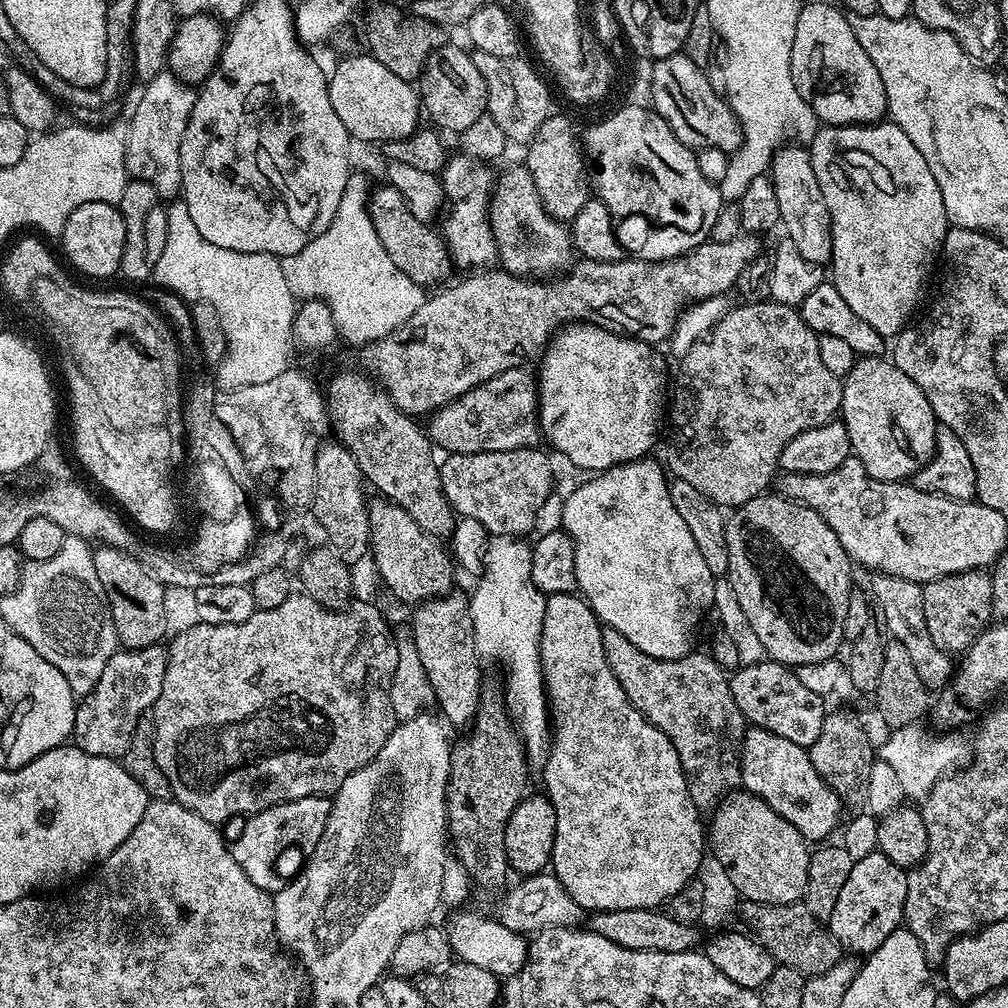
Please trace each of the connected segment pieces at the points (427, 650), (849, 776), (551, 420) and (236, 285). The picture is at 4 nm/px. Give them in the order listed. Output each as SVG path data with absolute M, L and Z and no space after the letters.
M453 590L447 596L436 596L433 600L417 604L410 629L418 658L422 658L422 670L426 670L426 678L430 678L435 707L440 707L439 715L449 725L452 723L461 730L467 729L476 719L482 699L482 661L474 646L474 622L468 613L468 601L469 597L465 593L463 596L459 590Z
M829 711L822 722L822 734L808 748L814 770L836 791L845 809L860 810L867 805L870 790L870 770L874 763L874 744L864 729L864 724L848 712Z
M573 322L561 327L539 361L538 415L543 439L549 440L574 467L585 468L588 474L645 459L656 444L656 427L663 416L665 419L666 389L670 384L670 372L668 376L664 360L656 352L646 341L634 340L596 322Z
M173 199L167 209L166 247L162 249L162 258L158 258L154 280L161 289L175 292L184 301L209 303L217 311L227 340L227 352L215 365L215 383L223 391L233 392L242 386L258 386L258 382L270 382L270 378L278 378L278 374L289 371L288 344L290 348L298 300L293 296L290 286L286 286L280 260L265 252L222 250L222 246L206 242L206 238L198 234L198 226L194 226L194 218L190 218L183 199Z

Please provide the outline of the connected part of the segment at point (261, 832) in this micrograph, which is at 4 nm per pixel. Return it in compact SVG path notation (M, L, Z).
M311 796L297 800L285 800L283 804L275 804L261 812L253 812L243 821L240 836L231 841L230 851L234 862L242 866L246 878L254 882L262 890L270 894L281 892L284 889L285 879L280 879L275 869L280 855L288 848L296 845L305 850L318 846L322 838L322 830L326 830L326 818L330 818L332 801L326 796Z

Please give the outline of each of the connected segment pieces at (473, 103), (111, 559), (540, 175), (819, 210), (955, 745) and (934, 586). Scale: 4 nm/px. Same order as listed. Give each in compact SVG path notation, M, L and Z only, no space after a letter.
M445 42L441 48L437 48L426 62L418 81L418 95L427 119L429 116L433 120L429 121L445 133L458 134L466 130L466 126L471 126L488 111L486 82L482 74L478 74L478 66L474 66L472 52L463 52L452 42Z
M100 546L92 553L94 571L102 578L102 586L108 591L110 614L114 618L116 639L125 649L145 648L163 641L168 632L168 608L164 605L165 585L161 584L142 562L120 548Z
M549 114L546 122L538 126L538 134L528 141L528 161L526 167L530 178L534 180L534 186L538 188L538 198L542 198L542 206L556 220L570 222L582 206L590 199L590 180L584 176L584 164L586 157L578 143L578 132L572 129L572 124L564 116Z
M781 146L772 158L770 175L774 194L778 194L783 235L798 246L802 258L821 266L827 265L832 259L832 223L822 186L818 186L818 174L814 174L811 151L804 146Z
M919 723L907 724L901 728L893 728L887 734L888 737L884 740L884 745L879 745L878 756L879 759L886 762L886 766L891 766L894 769L894 774L898 774L898 782L902 782L902 790L905 797L912 802L923 801L925 796L928 796L935 784L940 779L947 776L967 765L970 759L970 744L960 737L960 734L936 734L933 740L928 740L926 733L920 729Z
M975 568L969 572L929 580L923 585L923 590L922 610L926 618L926 630L930 638L934 638L934 646L938 646L938 650L963 654L993 623L992 578L987 571Z

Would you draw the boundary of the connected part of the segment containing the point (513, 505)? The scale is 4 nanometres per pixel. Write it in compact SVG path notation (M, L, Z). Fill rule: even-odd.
M539 447L519 448L505 452L479 452L478 454L448 454L440 464L442 490L457 517L474 518L493 537L523 537L536 524L540 507L552 492L552 468Z

